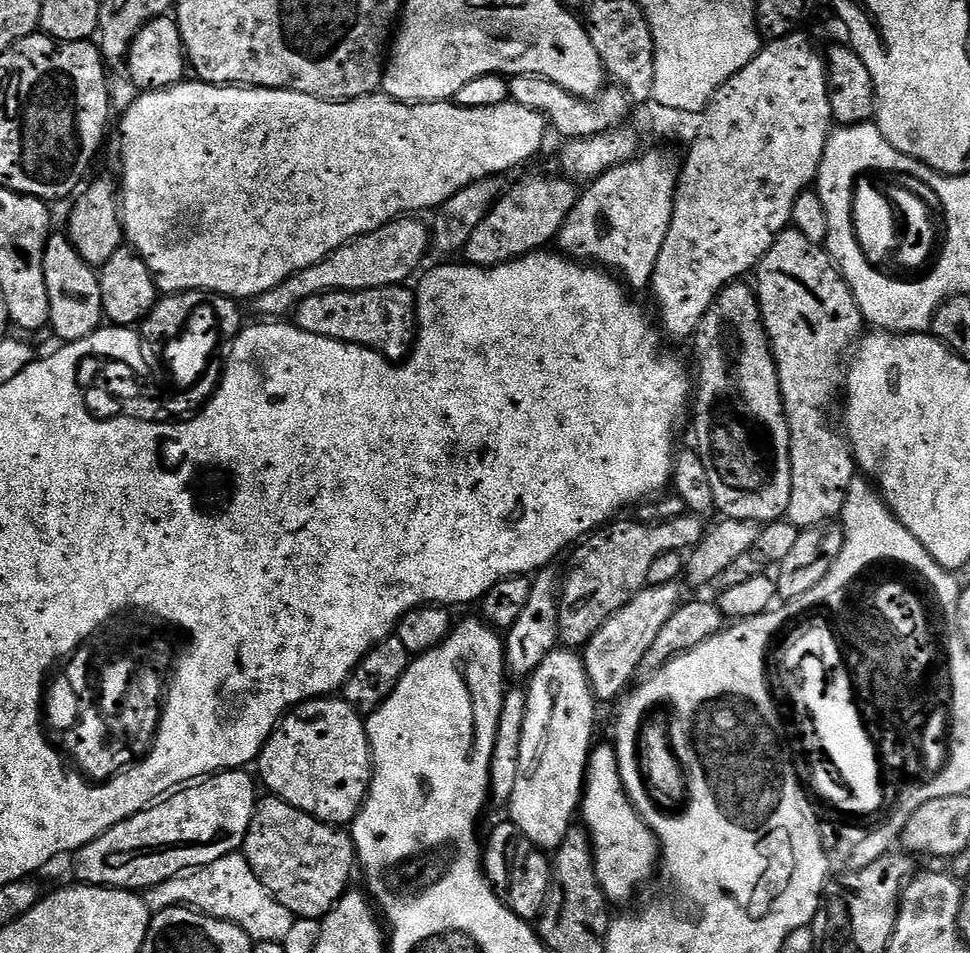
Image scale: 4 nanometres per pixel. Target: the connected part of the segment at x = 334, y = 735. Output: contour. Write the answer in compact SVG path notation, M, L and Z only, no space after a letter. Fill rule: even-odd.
M317 698L314 700L305 700L304 703L296 705L296 707L291 709L291 711L289 711L287 715L285 715L283 719L281 719L280 723L277 724L276 727L272 729L272 734L271 736L269 736L268 741L266 741L266 743L264 744L264 749L261 750L260 755L258 757L258 765L259 764L261 776L261 777L259 776L259 779L262 781L262 784L263 784L262 779L264 779L264 784L266 787L268 787L267 791L271 793L271 795L279 796L281 800L285 800L290 806L294 806L298 810L302 810L306 814L310 814L316 820L322 820L324 821L324 823L331 824L333 826L351 825L352 821L356 819L356 816L360 812L360 807L363 806L364 801L368 795L368 788L372 784L372 757L370 755L370 749L368 747L368 729L366 727L365 721L362 719L361 713L356 712L354 709L352 709L351 706L349 706L349 704L347 704L347 702L342 698Z

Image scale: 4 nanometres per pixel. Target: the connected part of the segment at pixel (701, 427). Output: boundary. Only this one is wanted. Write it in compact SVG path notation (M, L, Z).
M733 282L728 284L722 289L717 296L714 298L714 302L710 302L710 310L706 310L706 314L702 318L702 322L696 328L696 334L694 337L694 345L696 344L696 356L700 359L700 380L698 376L698 387L694 392L694 416L696 412L696 443L694 443L694 448L702 462L706 466L706 473L710 478L710 487L713 491L713 502L715 504L715 511L719 513L721 517L727 518L729 520L749 520L751 524L757 526L765 526L767 524L772 524L776 521L783 521L788 515L788 507L790 506L790 426L788 425L788 419L784 413L784 399L780 393L780 376L776 372L776 360L772 357L772 345L768 343L768 331L764 329L764 320L760 317L760 302L756 298L756 293L751 287L748 288L744 285L744 282Z

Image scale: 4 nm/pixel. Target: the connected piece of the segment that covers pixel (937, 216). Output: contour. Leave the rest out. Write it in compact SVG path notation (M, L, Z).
M890 171L892 176L892 192L890 192L890 220L892 220L892 248L884 254L882 260L875 260L871 265L872 271L877 271L882 278L889 282L896 282L894 278L887 278L890 270L900 256L904 264L910 266L923 266L924 264L936 265L946 251L946 242L952 236L951 221L946 210L932 210L928 212L920 206L920 192L933 188L931 181L925 177L915 177L914 174Z

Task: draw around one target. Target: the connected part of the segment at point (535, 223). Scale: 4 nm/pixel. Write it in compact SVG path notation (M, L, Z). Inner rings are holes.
M532 176L521 184L516 184L512 189L505 191L500 199L492 205L488 217L479 224L470 234L470 238L464 243L462 256L467 263L476 264L479 268L494 268L497 264L503 264L505 260L514 260L517 256L525 256L528 252L535 252L557 239L560 228L566 222L570 210L574 210L578 199L578 188L573 181L567 178L551 180L548 176Z

